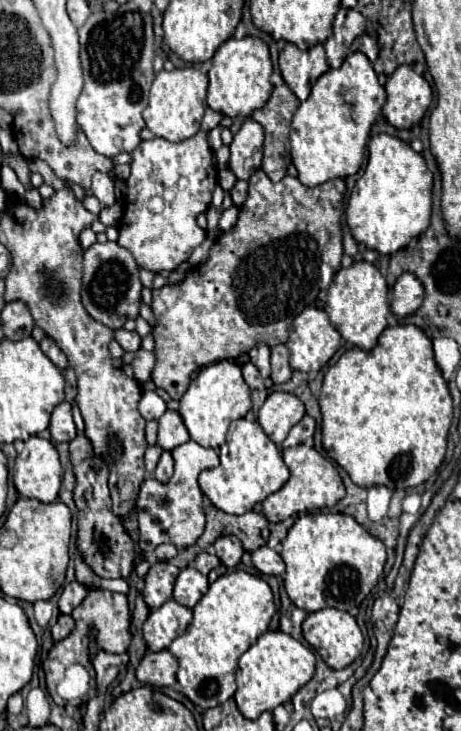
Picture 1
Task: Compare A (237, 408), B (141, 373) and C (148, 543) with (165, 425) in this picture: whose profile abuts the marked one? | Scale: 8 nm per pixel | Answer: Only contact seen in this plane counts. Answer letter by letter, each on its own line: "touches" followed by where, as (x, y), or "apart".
A: touches (184, 424)
B: apart
C: touches (180, 443)

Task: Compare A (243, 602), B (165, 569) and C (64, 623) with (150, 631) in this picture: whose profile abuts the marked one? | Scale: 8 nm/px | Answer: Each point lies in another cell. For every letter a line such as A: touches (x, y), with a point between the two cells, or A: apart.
A: touches (185, 630)
B: touches (161, 604)
C: apart

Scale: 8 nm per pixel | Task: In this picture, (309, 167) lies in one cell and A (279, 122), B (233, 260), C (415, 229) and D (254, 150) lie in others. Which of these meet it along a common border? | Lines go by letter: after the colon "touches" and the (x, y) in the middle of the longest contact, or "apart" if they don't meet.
A: touches (289, 132)
B: touches (319, 184)
C: touches (366, 148)
D: apart

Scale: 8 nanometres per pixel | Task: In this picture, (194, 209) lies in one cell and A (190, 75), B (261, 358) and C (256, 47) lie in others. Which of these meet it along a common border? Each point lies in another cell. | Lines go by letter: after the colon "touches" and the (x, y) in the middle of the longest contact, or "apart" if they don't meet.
A: touches (188, 137)
B: apart
C: touches (214, 110)

